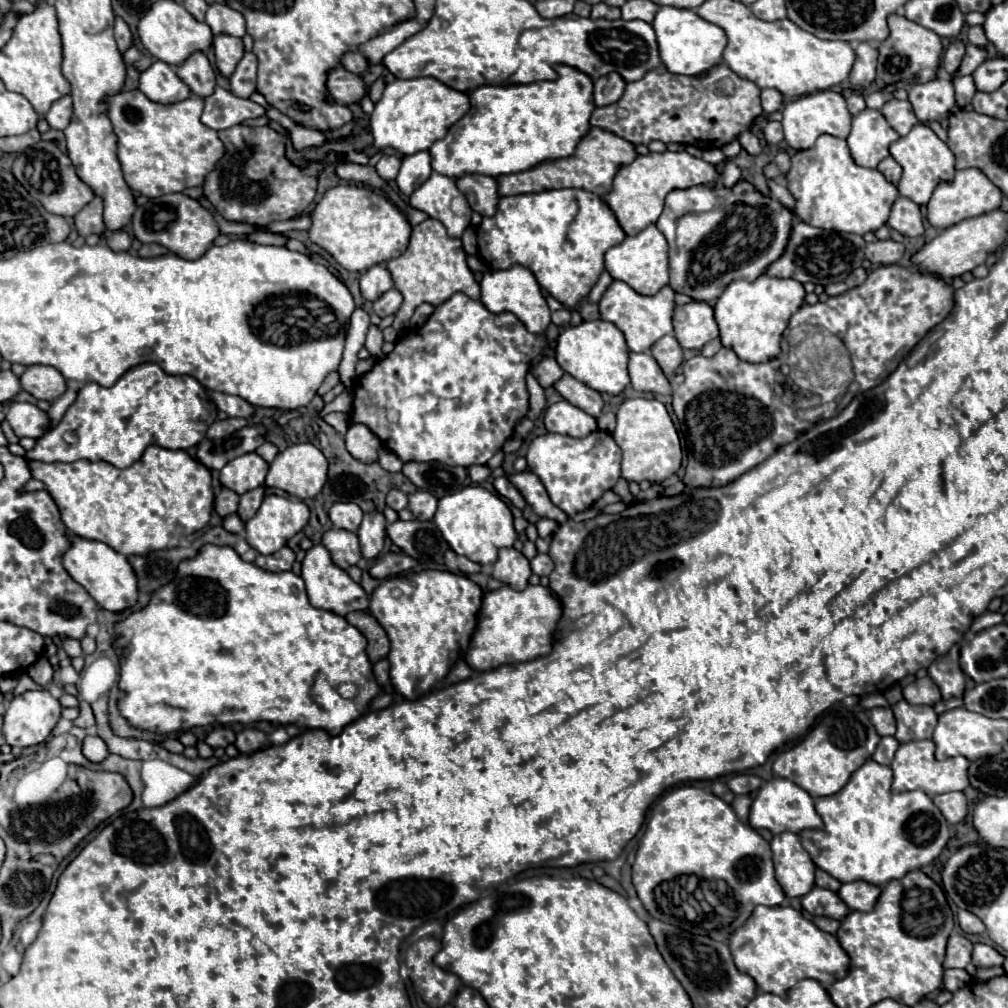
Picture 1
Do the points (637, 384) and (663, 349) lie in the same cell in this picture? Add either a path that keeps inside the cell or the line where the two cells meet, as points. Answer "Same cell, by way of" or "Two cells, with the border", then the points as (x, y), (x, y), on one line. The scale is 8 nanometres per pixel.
Two cells, with the border (650, 352), (654, 360), (658, 362), (658, 366), (666, 375), (666, 378), (672, 381)

